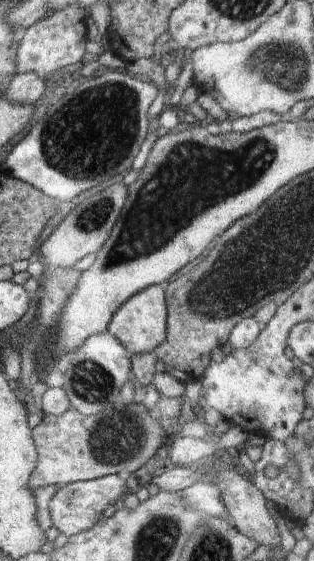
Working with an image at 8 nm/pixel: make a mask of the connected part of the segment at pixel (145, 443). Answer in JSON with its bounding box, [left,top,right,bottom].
[30,397,166,489]

